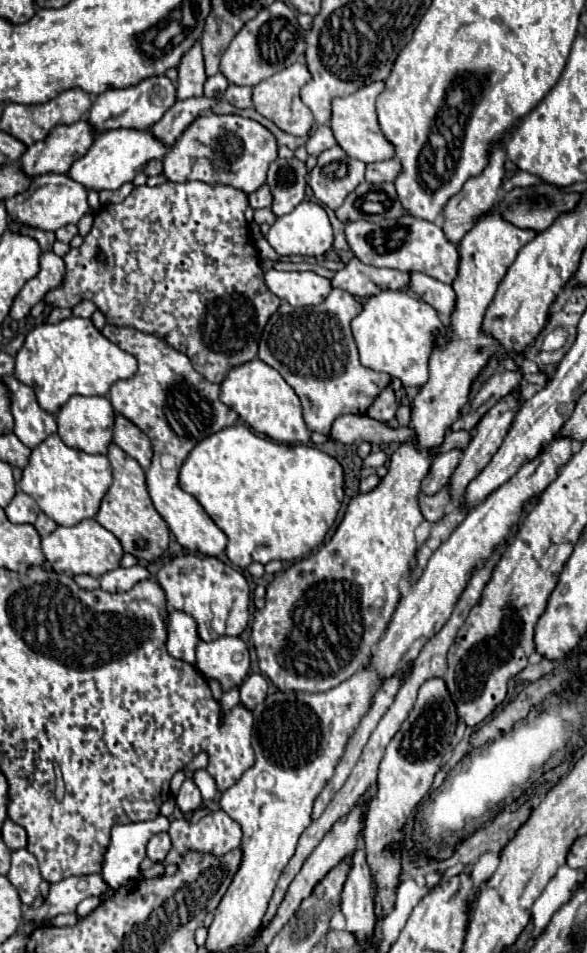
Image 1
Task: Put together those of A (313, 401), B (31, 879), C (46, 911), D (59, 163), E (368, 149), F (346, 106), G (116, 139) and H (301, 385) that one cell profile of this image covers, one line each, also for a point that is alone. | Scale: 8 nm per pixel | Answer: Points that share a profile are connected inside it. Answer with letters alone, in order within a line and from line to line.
A H
B
C
D
E F
G

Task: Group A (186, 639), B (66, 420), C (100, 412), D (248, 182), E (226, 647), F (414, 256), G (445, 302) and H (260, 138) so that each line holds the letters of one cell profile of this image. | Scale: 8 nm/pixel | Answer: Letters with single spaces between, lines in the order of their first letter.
A
B C
D H
E
F
G

